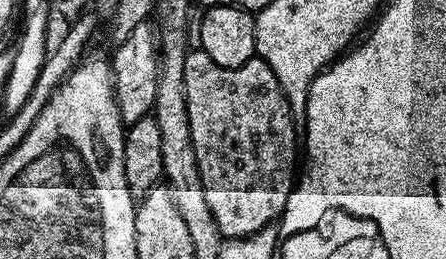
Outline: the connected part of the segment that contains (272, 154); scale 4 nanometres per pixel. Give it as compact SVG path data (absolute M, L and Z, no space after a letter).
M193 48L185 55L183 80L185 81L185 99L187 100L187 120L191 128L191 144L195 148L197 171L201 177L203 196L207 196L207 208L211 208L211 216L215 216L215 224L219 228L222 239L249 238L251 235L257 234L265 225L277 222L280 219L289 199L289 194L294 188L295 175L299 170L299 162L297 166L299 126L298 123L297 126L293 123L295 121L293 107L290 106L279 80L275 80L275 72L271 72L269 65L256 56L248 58L239 68L223 68L219 64L215 64L215 60L211 60L211 56L207 56L207 52L203 52L199 48Z

